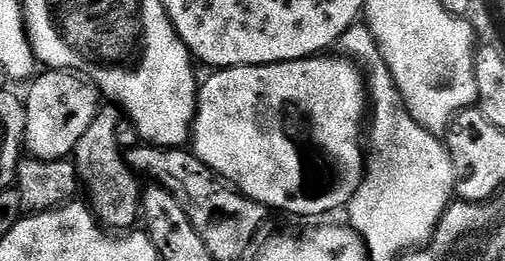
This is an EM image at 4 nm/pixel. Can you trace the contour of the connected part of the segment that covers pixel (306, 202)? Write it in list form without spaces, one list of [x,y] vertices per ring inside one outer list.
[[[314,56],[266,66],[230,66],[218,69],[209,79],[200,83],[197,92],[197,114],[191,123],[191,150],[197,158],[217,173],[217,177],[236,188],[246,198],[268,206],[270,211],[298,214],[301,218],[317,220],[320,214],[348,207],[365,175],[366,151],[363,149],[363,127],[367,122],[367,78],[356,61],[348,56]]]

